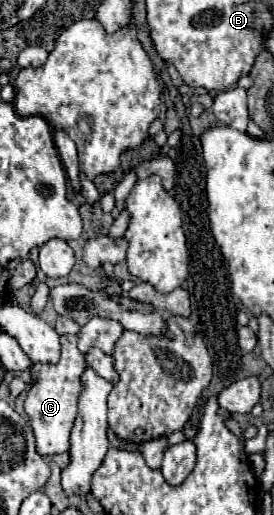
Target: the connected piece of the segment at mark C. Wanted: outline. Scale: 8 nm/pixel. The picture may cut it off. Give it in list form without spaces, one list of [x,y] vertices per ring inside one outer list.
[[[62,335],[62,357],[56,365],[44,365],[44,363],[36,363],[32,367],[32,377],[36,379],[36,383],[32,385],[24,409],[26,415],[30,419],[34,437],[36,437],[36,451],[46,457],[46,455],[58,455],[58,453],[66,453],[70,449],[70,429],[74,425],[76,419],[76,403],[78,403],[78,395],[82,391],[82,383],[80,383],[80,375],[86,367],[92,367],[100,377],[116,383],[118,381],[118,373],[114,369],[114,361],[112,357],[104,355],[100,349],[92,349],[86,357],[78,351],[76,335]]]

